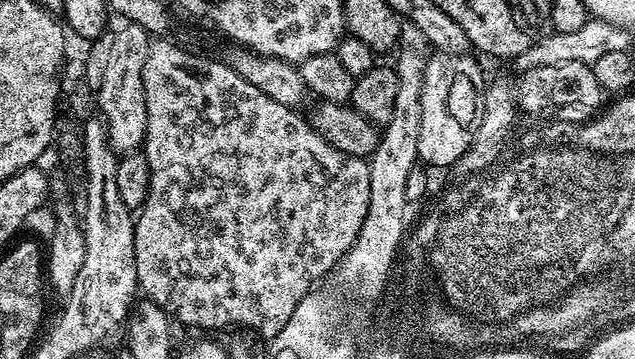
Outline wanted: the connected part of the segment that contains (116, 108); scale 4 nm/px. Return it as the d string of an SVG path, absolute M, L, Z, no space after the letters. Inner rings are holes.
M124 22L123 28L116 30L113 49L105 67L104 79L97 86L97 109L107 122L107 132L111 147L117 153L126 153L142 148L147 138L147 110L145 109L145 89L143 70L145 57L149 53L152 36L141 25Z

